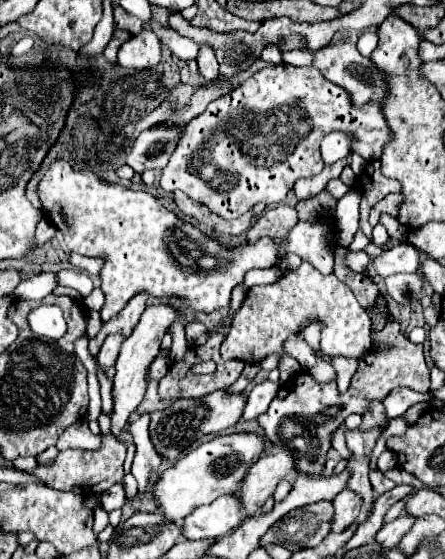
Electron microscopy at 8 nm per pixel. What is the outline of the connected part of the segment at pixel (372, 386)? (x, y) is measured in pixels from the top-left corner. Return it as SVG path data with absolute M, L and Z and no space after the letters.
M393 317L379 333L373 333L373 339L387 343L389 349L383 353L367 353L359 361L359 369L353 375L345 395L339 395L333 381L319 383L315 381L315 377L311 377L309 371L301 371L291 379L295 383L283 385L277 397L271 401L269 409L257 417L263 435L271 443L283 441L283 449L293 451L297 471L307 475L319 475L325 467L333 433L343 425L347 415L363 413L369 401L383 401L387 393L395 387L409 387L419 393L425 393L429 389L429 367L423 359L423 345L413 345L407 337L403 337L399 331L399 323L393 321Z

